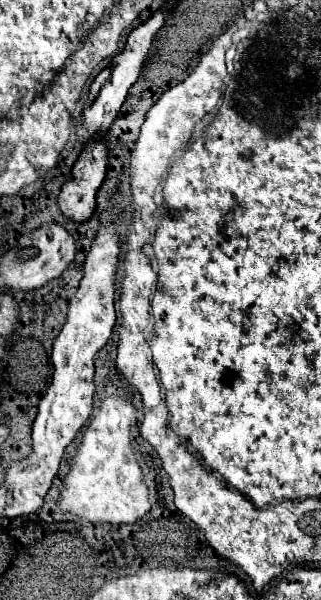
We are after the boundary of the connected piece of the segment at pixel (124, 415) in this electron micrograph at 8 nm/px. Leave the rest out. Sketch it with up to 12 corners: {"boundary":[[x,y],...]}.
{"boundary":[[132,398],[100,402],[58,508],[90,524],[150,512]]}

